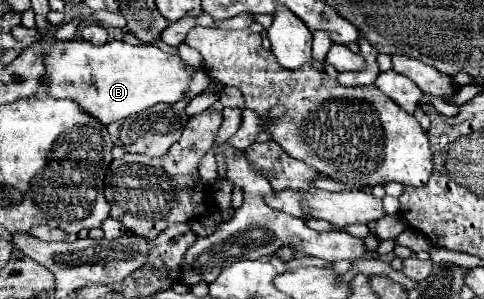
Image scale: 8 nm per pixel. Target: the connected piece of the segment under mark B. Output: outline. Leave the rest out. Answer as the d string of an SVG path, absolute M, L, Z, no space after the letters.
M80 36L56 42L50 52L44 54L44 66L46 72L42 76L42 84L48 86L48 96L76 102L100 124L128 118L158 102L178 102L192 82L192 76L186 72L178 54L162 52L154 44L134 46L120 40L112 40L102 46L92 46Z

